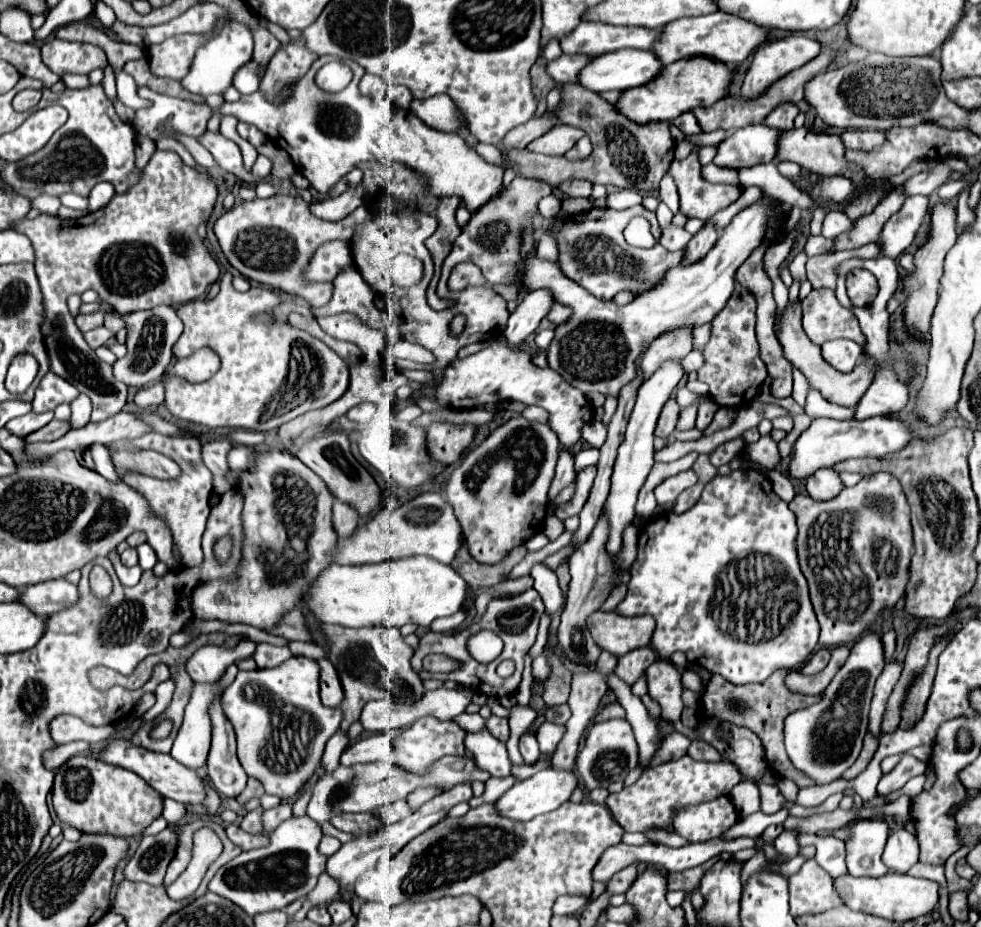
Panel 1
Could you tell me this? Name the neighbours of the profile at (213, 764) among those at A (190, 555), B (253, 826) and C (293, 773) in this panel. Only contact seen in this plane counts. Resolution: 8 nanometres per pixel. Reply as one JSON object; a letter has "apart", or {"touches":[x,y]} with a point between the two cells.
{"A":"apart","B":"apart","C":{"touches":[234,735]}}

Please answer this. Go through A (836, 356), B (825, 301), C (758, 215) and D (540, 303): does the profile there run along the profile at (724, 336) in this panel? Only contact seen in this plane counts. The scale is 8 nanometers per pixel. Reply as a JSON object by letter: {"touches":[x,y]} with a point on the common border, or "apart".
{"A":"apart","B":"apart","C":{"touches":[726,301]},"D":"apart"}

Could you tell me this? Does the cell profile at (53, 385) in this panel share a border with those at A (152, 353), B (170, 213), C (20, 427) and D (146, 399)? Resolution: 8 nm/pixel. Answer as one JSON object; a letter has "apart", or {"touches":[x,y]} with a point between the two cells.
{"A":"apart","B":{"touches":[65,379]},"C":{"touches":[42,412]},"D":"apart"}

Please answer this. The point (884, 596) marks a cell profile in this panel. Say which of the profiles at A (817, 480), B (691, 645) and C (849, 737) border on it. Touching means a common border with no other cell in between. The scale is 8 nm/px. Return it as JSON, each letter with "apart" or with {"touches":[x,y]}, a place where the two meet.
{"A":{"touches":[824,501]},"B":{"touches":[803,573]},"C":{"touches":[859,637]}}

